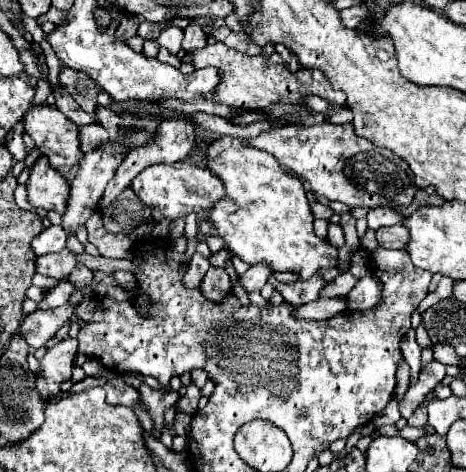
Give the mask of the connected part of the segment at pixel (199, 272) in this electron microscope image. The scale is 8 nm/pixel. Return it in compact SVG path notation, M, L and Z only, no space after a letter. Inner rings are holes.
M196 252L196 254L192 256L192 260L190 260L188 272L184 274L184 286L186 286L186 288L198 288L198 284L200 284L202 278L204 278L204 274L208 272L208 268L210 268L208 258L204 258L202 254Z

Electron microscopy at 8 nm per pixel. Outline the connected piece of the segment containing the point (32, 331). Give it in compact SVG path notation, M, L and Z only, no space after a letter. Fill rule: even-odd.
M64 304L54 310L36 310L22 318L20 324L20 336L32 346L42 348L56 332L62 328L68 318L74 314L76 304Z

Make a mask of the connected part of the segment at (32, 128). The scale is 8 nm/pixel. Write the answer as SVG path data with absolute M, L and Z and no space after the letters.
M32 106L24 114L24 132L36 142L38 150L48 156L50 164L66 174L74 162L82 158L78 142L78 126L56 110L56 106Z

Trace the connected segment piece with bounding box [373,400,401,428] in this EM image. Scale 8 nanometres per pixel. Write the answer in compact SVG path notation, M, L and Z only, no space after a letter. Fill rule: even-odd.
M391 400L385 409L373 419L373 424L376 428L381 425L394 425L400 418L398 403Z

